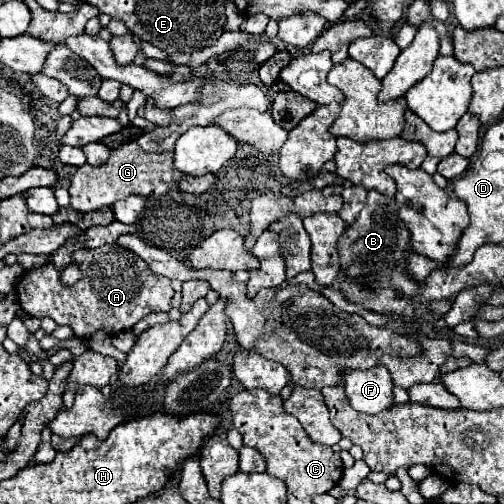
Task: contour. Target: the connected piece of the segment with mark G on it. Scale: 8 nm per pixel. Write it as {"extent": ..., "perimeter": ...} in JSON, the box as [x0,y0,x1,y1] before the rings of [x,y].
{"extent":[69,142,175,212],"perimeter":[[[135,142],[121,144],[111,152],[107,164],[103,166],[83,164],[77,168],[77,172],[71,176],[71,186],[69,186],[71,208],[79,212],[91,212],[103,206],[111,206],[113,202],[119,202],[131,194],[141,194],[147,198],[161,196],[175,182],[173,170],[175,170],[173,154],[149,154],[139,150]]]}

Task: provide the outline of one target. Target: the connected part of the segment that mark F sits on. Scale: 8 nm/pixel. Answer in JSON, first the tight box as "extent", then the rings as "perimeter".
{"extent":[341,366,393,414],"perimeter":[[[375,366],[369,370],[345,370],[341,374],[343,390],[351,406],[359,412],[377,414],[393,406],[393,382],[385,366]]]}

